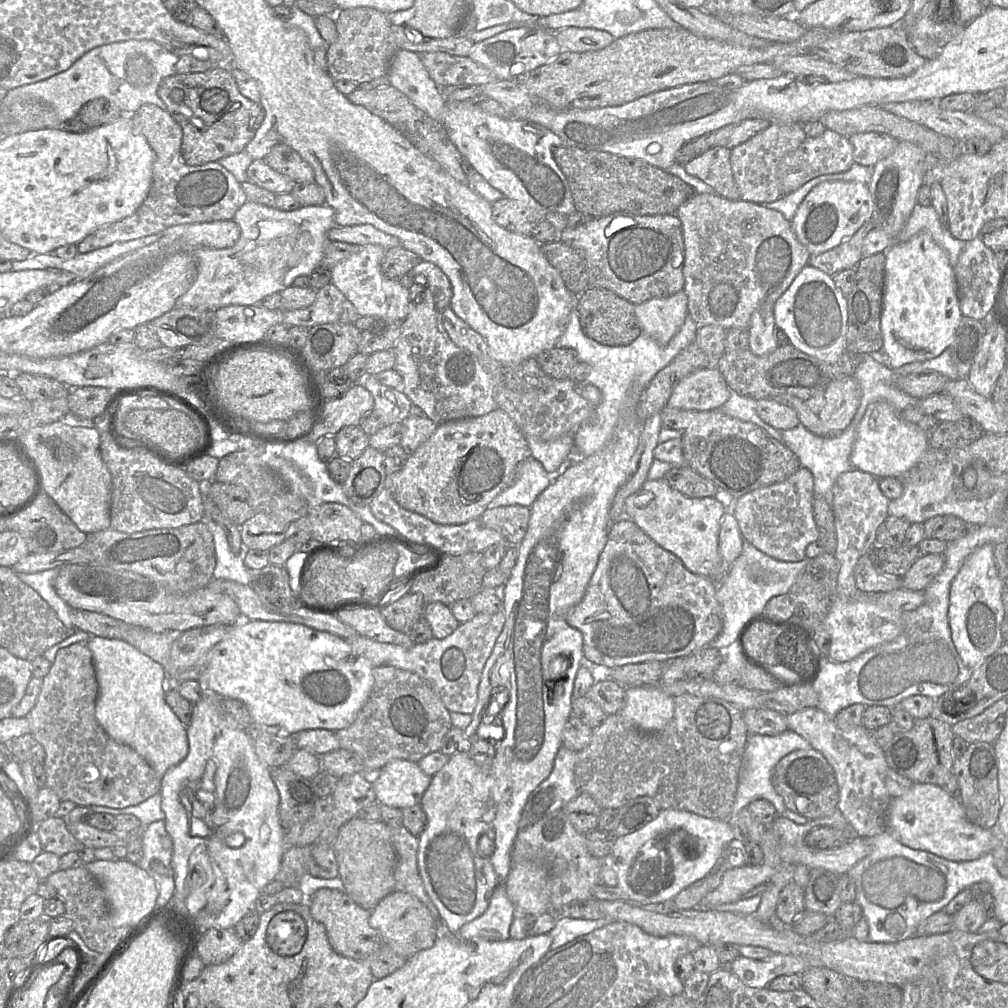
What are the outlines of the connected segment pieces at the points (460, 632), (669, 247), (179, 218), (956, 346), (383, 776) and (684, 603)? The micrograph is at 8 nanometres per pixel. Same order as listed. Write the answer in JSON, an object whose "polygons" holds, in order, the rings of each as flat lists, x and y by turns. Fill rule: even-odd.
{"polygons":[[[503,611,494,614,477,613,471,620,460,623,449,636,443,639,432,638,424,643,415,643,411,647,383,643,362,635,344,640,351,645,355,654,367,658,374,667,394,666,422,677,440,696,450,712,473,714,484,666,504,624]],[[615,213,592,218,576,228,567,227,559,237,583,254,589,287,605,288,634,305,683,290,684,238,676,215]],[[146,104,130,116,135,133,142,134,155,153,150,190,132,215,98,228,79,242,76,247,80,254,116,242,160,235,175,225,232,220,237,210,248,201,241,184,217,161,199,166,184,163,181,156,182,129,168,111]],[[962,316,953,343,950,345,951,358,958,370,959,379,967,379,985,333,985,321]],[[393,759,373,777,376,803,399,809,420,804,431,780,418,763]],[[623,517,611,524,607,542,599,556,597,566,589,581,585,594,582,600,568,611,566,621,570,626,578,629,582,633,584,657,597,665,613,669,626,664,649,661,664,662,672,658,686,657,696,650,709,646,720,634,723,621,721,607,716,599,716,590,717,585,711,579,689,571,676,555,663,549,634,522]]]}

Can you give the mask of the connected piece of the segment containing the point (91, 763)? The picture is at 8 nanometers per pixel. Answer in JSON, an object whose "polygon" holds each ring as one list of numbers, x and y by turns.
{"polygon":[[75,643,56,653,48,674,43,678,37,701,28,714,30,733,45,750,43,766,46,787,61,801,71,801,77,806,104,806,126,808,135,806,160,792,161,778,153,768,131,747,112,740,95,718,98,684,87,643]]}

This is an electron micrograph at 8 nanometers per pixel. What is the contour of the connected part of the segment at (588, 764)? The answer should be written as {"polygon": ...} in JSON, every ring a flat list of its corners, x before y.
{"polygon":[[682,694,674,697,674,715,670,723,661,731,655,733,643,732,626,722,620,714,606,716,605,720,595,729,589,745,577,752,575,765,575,782,580,793,589,794,602,809,618,809,630,800,640,796,649,796,658,802,664,809,688,811,706,818,727,820,730,817,739,783,739,776,744,760,749,732,744,720,744,711,737,706,715,697,699,697,691,694]]}

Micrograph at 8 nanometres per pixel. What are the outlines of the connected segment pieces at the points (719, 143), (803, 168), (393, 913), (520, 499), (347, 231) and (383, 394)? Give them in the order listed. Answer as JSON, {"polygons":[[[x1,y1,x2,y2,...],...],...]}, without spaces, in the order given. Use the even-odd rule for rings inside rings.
{"polygons":[[[761,117,731,123,707,135,709,148,726,147,731,150,766,129,770,124,770,120]],[[826,129,818,137,806,137,802,144,786,155,779,165,778,176,784,194,790,194,806,182,824,175,845,172,855,163,853,145,847,136]],[[398,890,375,906,369,924,380,933,385,945,406,958,432,947,440,936,438,924,427,906,415,896]],[[530,456,518,466,515,483,497,495,489,508,521,505,530,508,538,496,552,483,553,476]],[[369,224,335,227,328,232,328,238,356,245,378,244,386,249,401,246,398,238]],[[365,373,357,382,365,387,374,398,374,408,382,416,385,424,402,423,409,415,412,406,402,390,381,384,370,373]]]}

